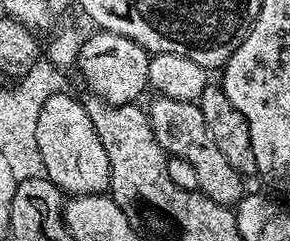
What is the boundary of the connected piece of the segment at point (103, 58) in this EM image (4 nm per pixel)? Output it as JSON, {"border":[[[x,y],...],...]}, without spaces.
{"border":[[[101,30],[100,32],[93,32],[93,34],[84,39],[81,43],[80,50],[75,54],[75,66],[81,69],[81,78],[90,86],[90,91],[95,92],[96,97],[102,98],[105,102],[110,102],[116,106],[128,106],[138,101],[144,90],[149,86],[148,80],[148,64],[151,57],[149,51],[145,50],[139,44],[135,44],[135,40],[131,40],[127,36],[119,36],[112,34],[110,30]]]}

